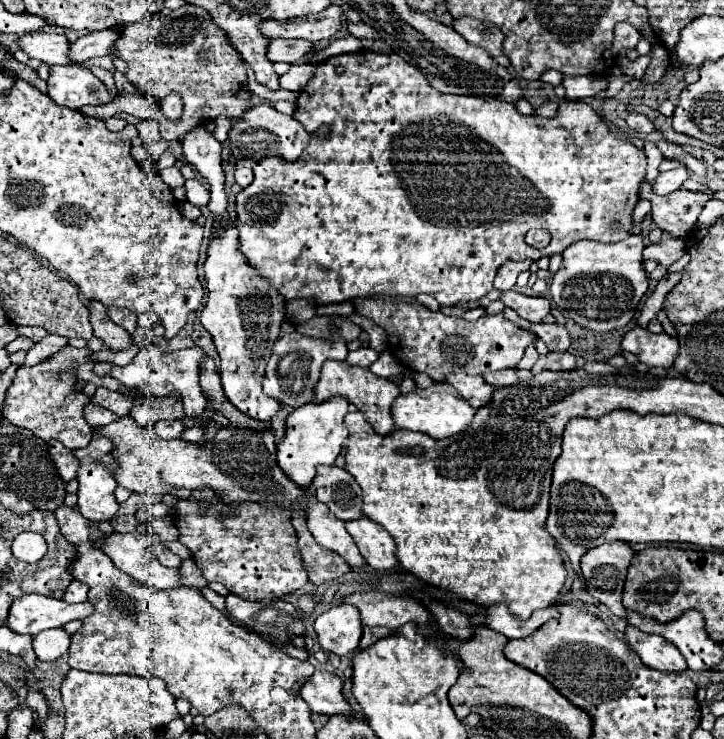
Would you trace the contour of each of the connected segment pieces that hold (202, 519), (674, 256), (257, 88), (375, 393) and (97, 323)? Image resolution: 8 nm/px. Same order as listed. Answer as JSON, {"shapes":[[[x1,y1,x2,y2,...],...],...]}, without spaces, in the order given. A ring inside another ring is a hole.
{"shapes":[[[180,499,178,505,178,515,174,509,174,525,180,531,180,543,192,551,208,583,218,581,232,595,250,601,274,599,308,585,310,579,298,551,294,527,282,509,274,505,242,505,228,521,220,523,216,519,220,501,210,511,200,511,194,499]],[[662,239,660,243,656,245,648,245,642,253,644,259,656,259,659,263,662,263,665,268,669,268,670,265,674,265,682,255,686,253,686,243,684,239]],[[244,62,244,64,248,71,248,88,253,94,256,94,271,103,276,103,279,100,288,100,292,103,296,103,299,92,288,91,281,88,278,91,272,91,267,87,260,85,254,78,254,72,249,65,246,62]],[[326,361,320,371,320,381,316,385,316,401,326,401,332,397,346,397,358,411,364,413,366,421,380,433,386,435,394,431,394,419,392,419,392,403,396,397,400,397,398,385,392,381,374,375,370,369,364,367,350,367,346,363,336,363,336,361]],[[90,301,88,311,90,311,90,325,94,329,94,335,100,337,110,349,120,351,120,349,126,349,132,343,130,335,122,327,114,325,110,321,108,311,100,301]]]}

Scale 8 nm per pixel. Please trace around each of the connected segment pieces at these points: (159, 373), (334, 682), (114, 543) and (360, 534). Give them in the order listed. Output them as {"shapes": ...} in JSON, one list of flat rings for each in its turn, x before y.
{"shapes":[[[150,343,136,353,136,357,132,359,130,365,126,365,126,367,112,365,108,377,116,379,120,383,120,387,124,387,128,393,138,391,138,393,156,395,156,397,168,397,170,393,180,393,182,405,184,405,184,415,194,417,206,409,206,395,202,393,202,387,200,387,200,363,204,361,204,357,206,357,206,351,200,347,162,353,156,343]],[[316,671,300,689,300,697,308,703,312,713,320,715,352,715,352,707,344,697,344,681,326,671]],[[112,533,100,541,102,551,114,561,114,565,128,573,130,577,152,585,156,589,178,589,182,587,182,577,178,569,164,567,150,553,150,537,144,533]],[[360,517,360,519,348,521,346,529,354,537,362,557,370,567,378,571,388,571,398,567,396,543,382,525,370,521,368,517]]]}

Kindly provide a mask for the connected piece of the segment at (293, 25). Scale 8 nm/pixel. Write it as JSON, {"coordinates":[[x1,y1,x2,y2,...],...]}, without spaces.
{"coordinates":[[330,5,318,15,308,15,306,19,290,21,264,21,262,33,270,39,288,37,288,39,308,39,308,41,330,41,342,31,342,7]]}

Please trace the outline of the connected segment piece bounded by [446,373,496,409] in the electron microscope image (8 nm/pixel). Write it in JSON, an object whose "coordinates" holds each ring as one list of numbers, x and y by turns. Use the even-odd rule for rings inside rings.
{"coordinates":[[454,373,446,377,446,383,454,385,454,389,470,401,472,407,480,409,482,405,490,403,490,397,494,395,494,385,486,383,480,375,466,375,466,373]]}

